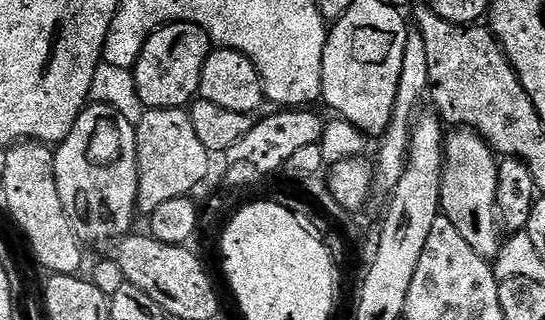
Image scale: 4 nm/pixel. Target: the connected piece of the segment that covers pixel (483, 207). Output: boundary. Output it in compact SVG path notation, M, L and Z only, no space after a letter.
M461 128L447 134L444 143L444 178L442 179L441 214L458 227L462 239L478 251L478 255L495 259L502 246L502 222L498 203L497 154L492 152L488 142L479 133Z

